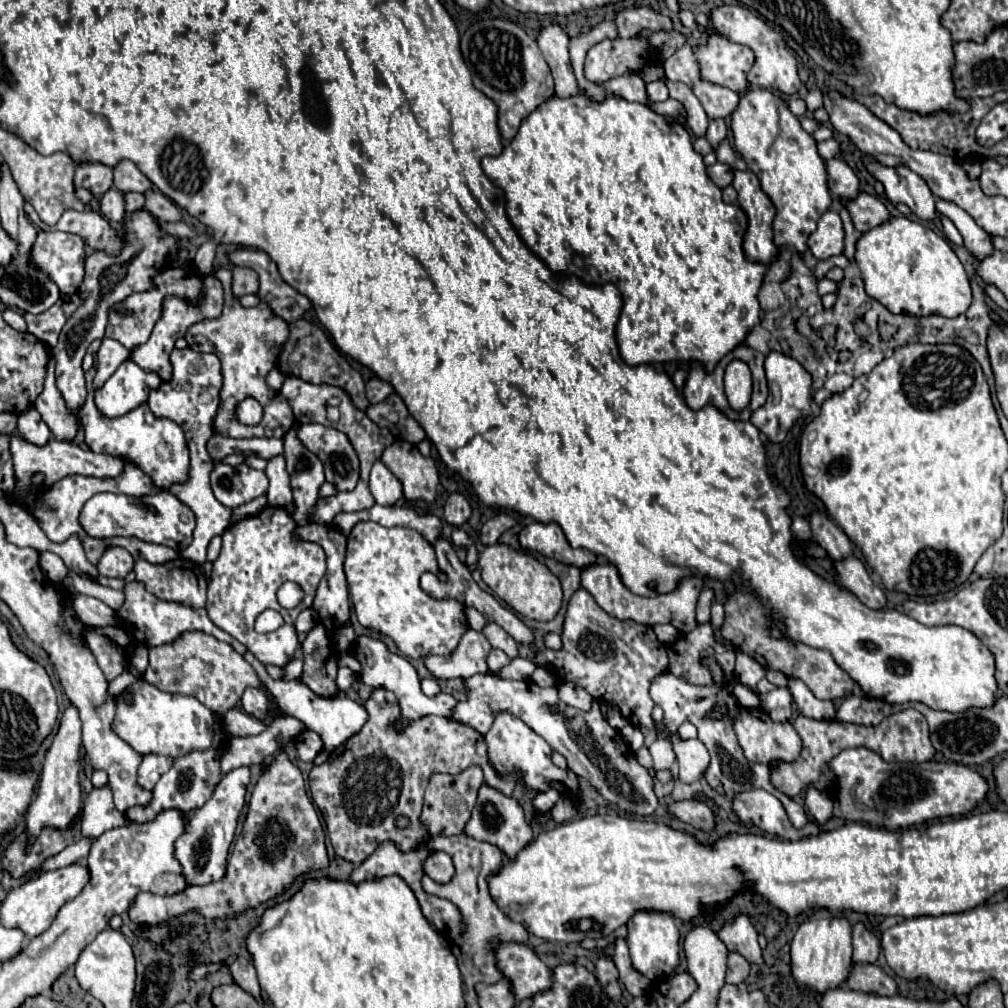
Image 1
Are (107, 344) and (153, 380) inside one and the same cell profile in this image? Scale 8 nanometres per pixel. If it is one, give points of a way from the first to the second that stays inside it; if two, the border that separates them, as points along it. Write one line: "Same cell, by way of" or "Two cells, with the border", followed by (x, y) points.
Two cells, with the border (95, 390), (101, 389), (104, 383), (116, 372), (116, 369), (126, 359), (130, 358)

